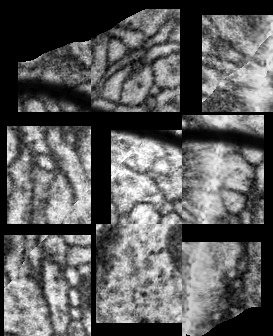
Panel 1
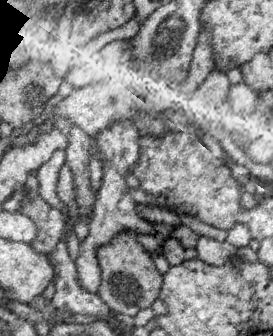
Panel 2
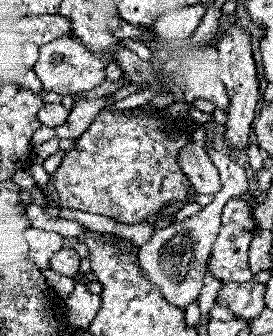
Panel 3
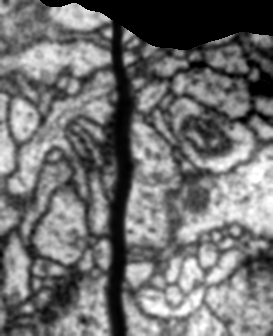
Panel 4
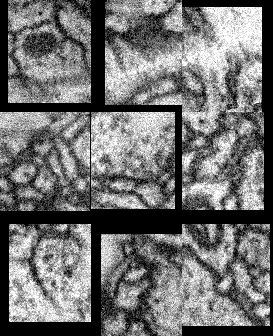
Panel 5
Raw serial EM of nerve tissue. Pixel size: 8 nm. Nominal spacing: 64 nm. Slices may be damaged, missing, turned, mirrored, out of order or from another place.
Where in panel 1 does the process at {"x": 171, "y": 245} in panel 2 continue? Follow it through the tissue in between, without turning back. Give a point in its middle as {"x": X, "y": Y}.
{"x": 144, "y": 221}

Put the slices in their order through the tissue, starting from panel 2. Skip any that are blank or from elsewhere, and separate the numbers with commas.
2, 5, 3, 4, 1

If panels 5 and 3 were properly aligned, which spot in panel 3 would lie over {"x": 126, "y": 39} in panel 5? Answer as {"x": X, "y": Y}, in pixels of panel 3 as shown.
{"x": 143, "y": 58}

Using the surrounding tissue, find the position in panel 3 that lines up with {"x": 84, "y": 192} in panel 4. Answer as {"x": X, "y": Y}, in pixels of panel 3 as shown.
{"x": 110, "y": 86}

